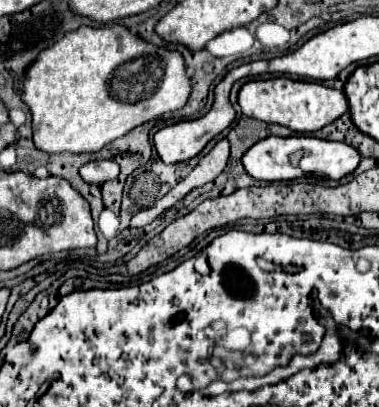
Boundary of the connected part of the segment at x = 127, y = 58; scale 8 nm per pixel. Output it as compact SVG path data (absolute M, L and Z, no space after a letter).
M113 24L113 26L103 26L103 28L81 26L79 30L65 34L53 46L45 48L25 72L25 80L23 80L23 86L21 86L21 100L31 110L31 116L33 116L33 142L35 142L35 146L39 150L49 152L49 154L61 154L61 152L83 154L83 152L97 152L103 146L107 146L109 142L113 142L113 140L125 136L127 132L131 132L135 126L141 126L145 122L149 122L149 120L155 120L165 112L173 112L173 110L183 108L187 98L189 98L189 92L191 92L191 80L185 74L185 64L183 64L183 58L181 58L179 52L173 52L173 50L167 50L167 48L157 48L157 46L153 46L149 42L143 42L137 34L131 34L127 28L123 28L119 24Z

